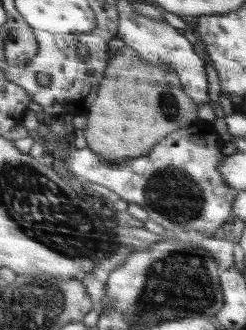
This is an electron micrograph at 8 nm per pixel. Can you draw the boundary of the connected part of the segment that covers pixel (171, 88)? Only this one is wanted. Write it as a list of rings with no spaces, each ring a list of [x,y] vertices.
[[[124,45],[110,58],[103,81],[99,85],[99,99],[93,101],[89,111],[89,129],[77,135],[85,135],[85,146],[109,164],[121,164],[148,155],[169,133],[189,127],[198,121],[198,105],[183,92],[177,73],[167,65],[151,65],[147,61],[137,59],[139,55],[131,49],[129,45]]]

